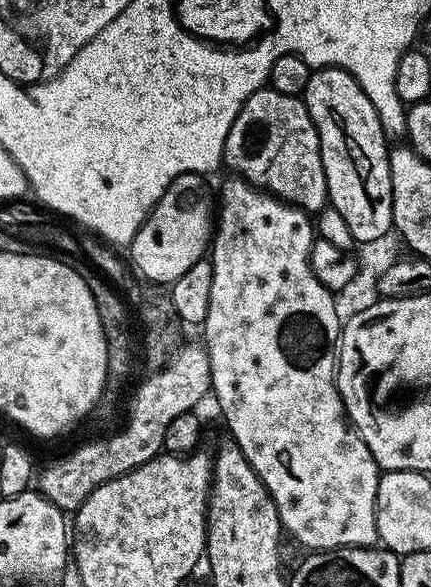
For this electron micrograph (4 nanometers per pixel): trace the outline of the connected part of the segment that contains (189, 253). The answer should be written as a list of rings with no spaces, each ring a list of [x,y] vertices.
[[[183,173],[170,183],[170,187],[160,196],[156,208],[148,214],[148,220],[140,227],[130,246],[131,264],[141,277],[157,283],[177,281],[187,269],[194,267],[209,252],[214,232],[214,201],[208,198],[208,185],[199,173]]]

